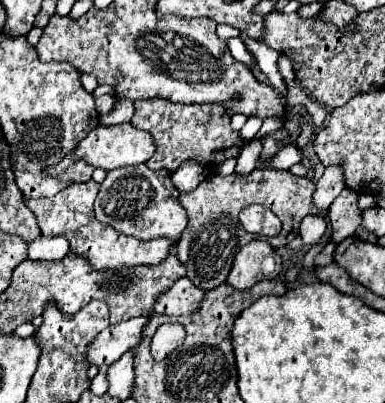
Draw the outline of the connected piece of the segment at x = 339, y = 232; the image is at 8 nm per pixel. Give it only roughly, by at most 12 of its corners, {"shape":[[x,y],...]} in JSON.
{"shape":[[344,189],[330,205],[332,241],[352,237],[362,219],[358,195]]}

